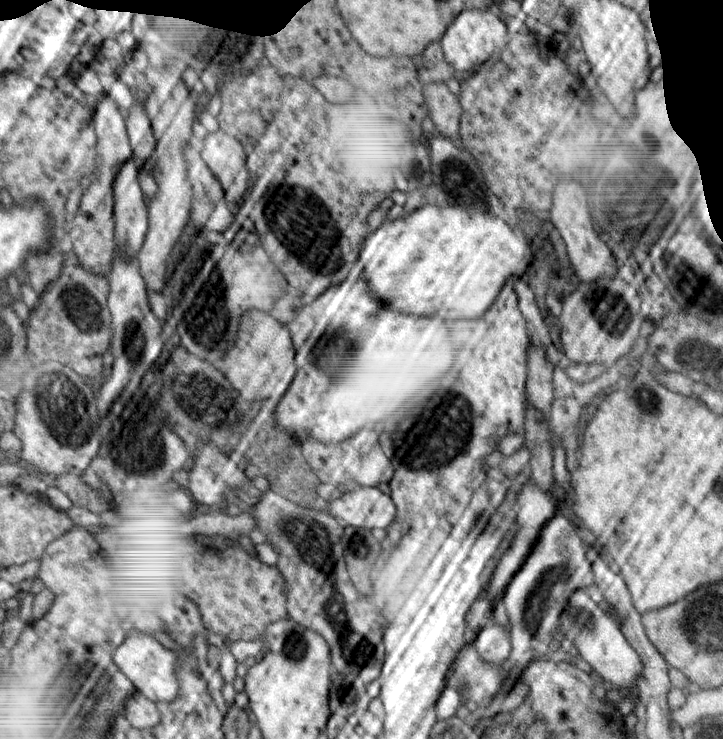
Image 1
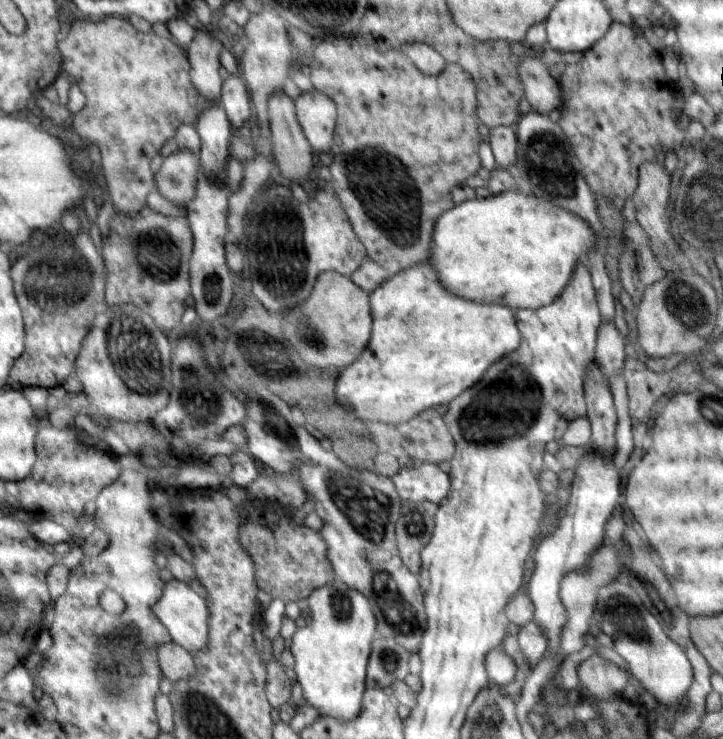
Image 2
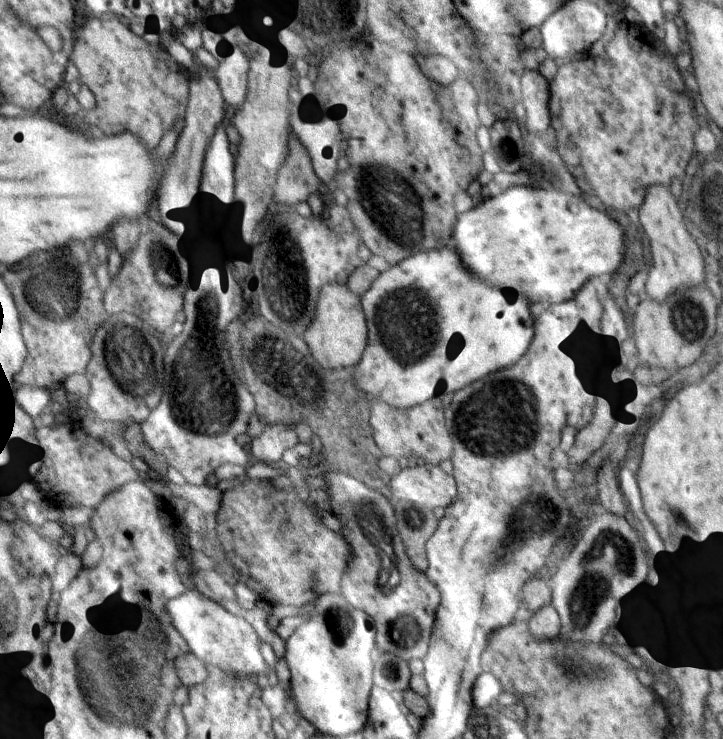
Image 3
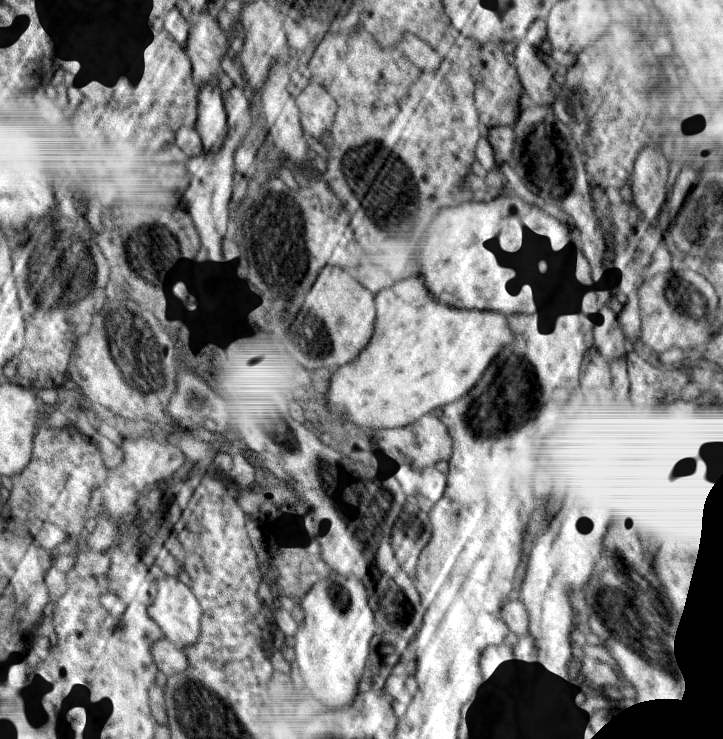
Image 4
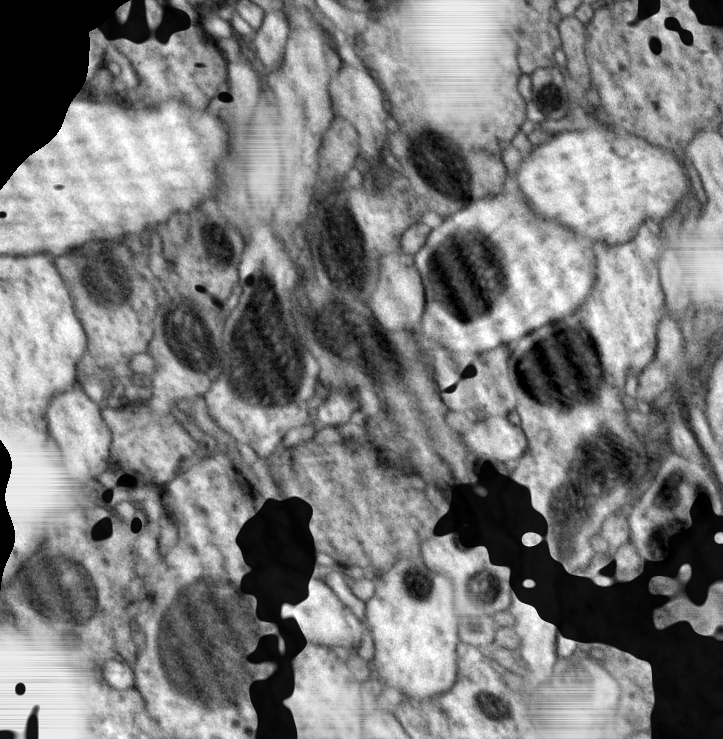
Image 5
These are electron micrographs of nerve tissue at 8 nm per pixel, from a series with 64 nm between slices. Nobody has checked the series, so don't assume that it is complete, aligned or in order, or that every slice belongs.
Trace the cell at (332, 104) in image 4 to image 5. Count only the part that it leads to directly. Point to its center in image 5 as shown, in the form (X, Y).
(357, 98)

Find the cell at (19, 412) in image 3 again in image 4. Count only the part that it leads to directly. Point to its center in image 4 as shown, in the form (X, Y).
(3, 422)

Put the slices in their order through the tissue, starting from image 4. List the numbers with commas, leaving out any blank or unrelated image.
4, 2, 1, 3, 5

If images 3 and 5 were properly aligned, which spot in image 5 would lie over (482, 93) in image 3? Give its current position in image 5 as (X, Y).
(521, 42)

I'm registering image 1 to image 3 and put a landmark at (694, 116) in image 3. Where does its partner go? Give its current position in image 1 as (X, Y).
(600, 116)

